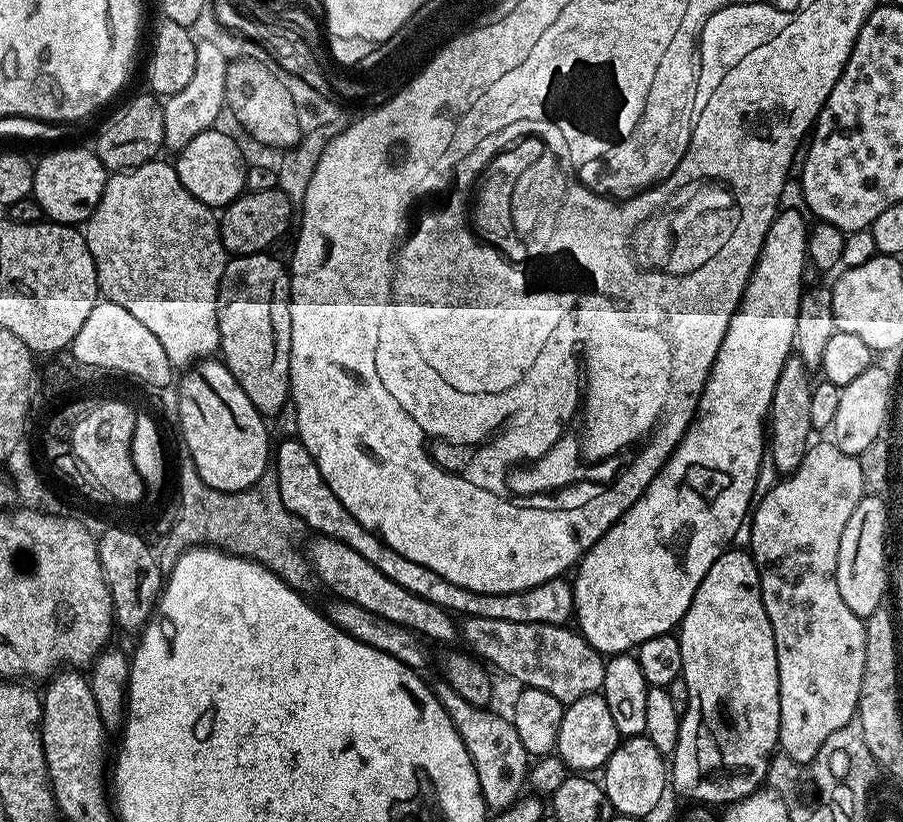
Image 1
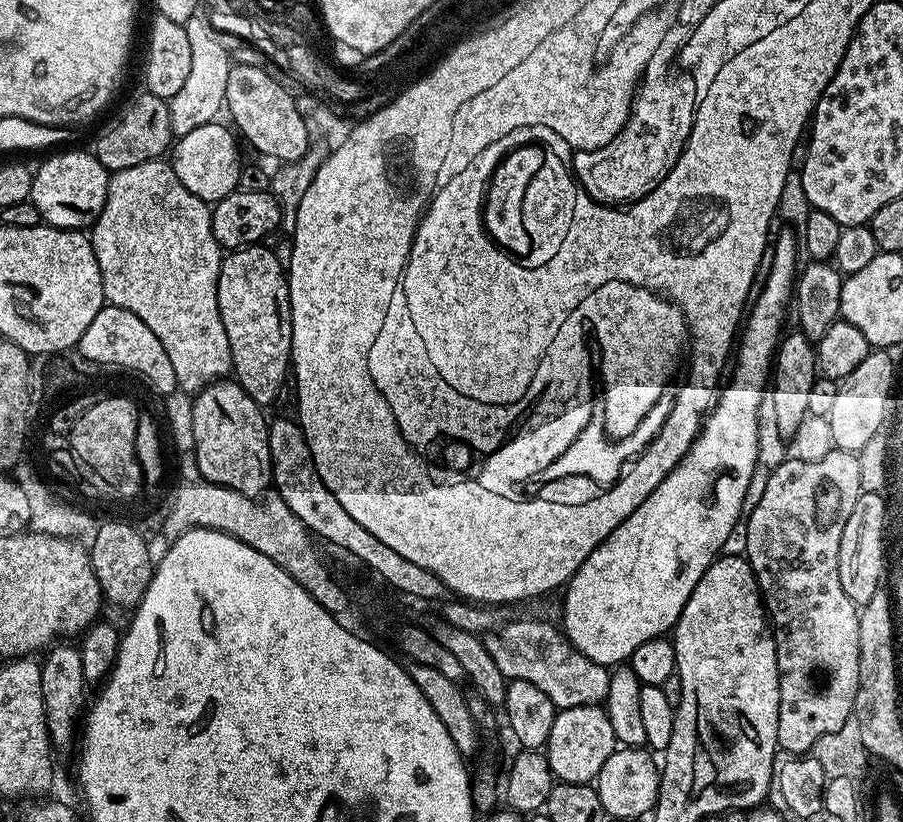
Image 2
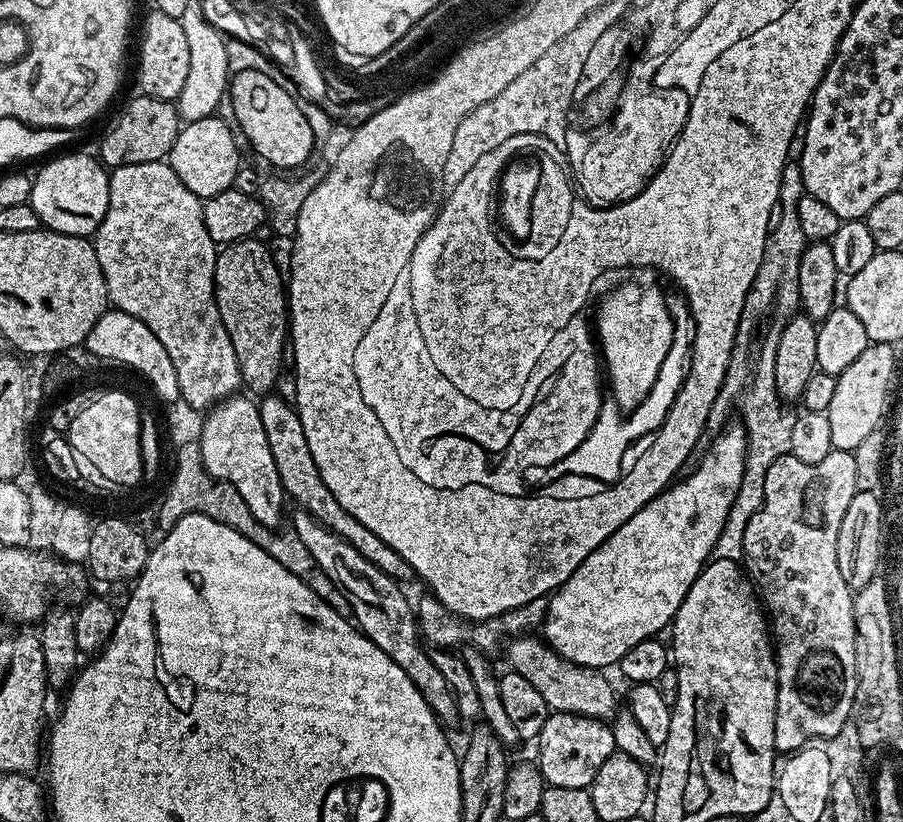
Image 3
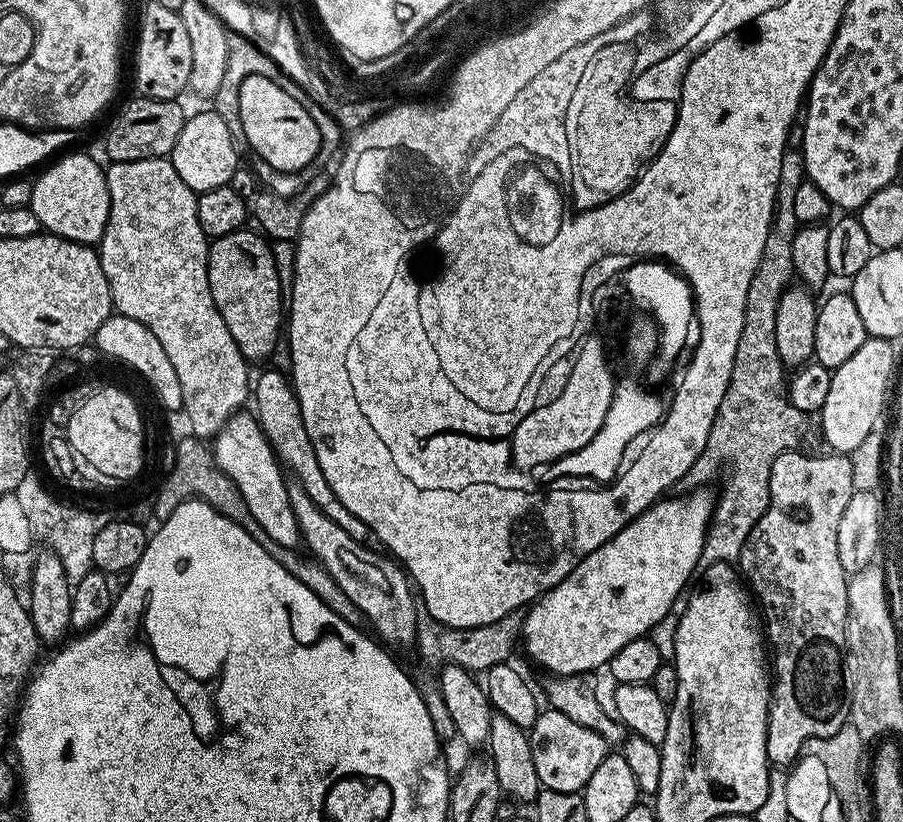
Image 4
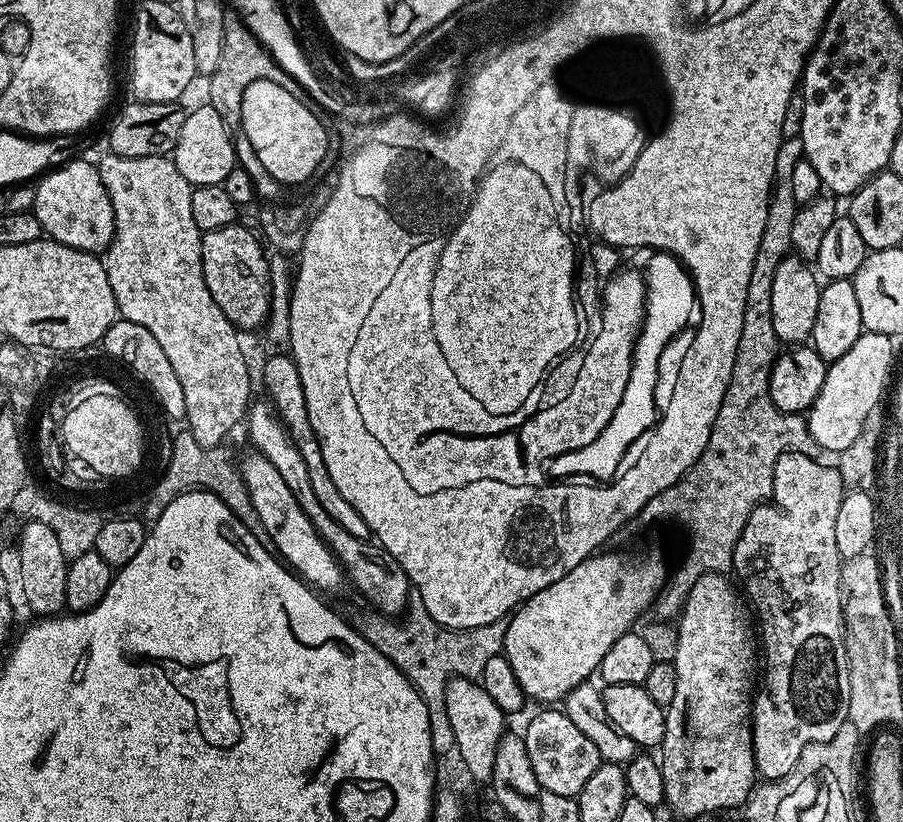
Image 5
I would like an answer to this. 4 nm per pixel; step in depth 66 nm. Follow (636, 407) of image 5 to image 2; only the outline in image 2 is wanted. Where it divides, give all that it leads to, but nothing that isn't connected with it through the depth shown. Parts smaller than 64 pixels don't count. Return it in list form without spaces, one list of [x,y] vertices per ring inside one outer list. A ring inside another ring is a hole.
[[[666,390],[662,393],[658,402],[654,403],[653,409],[635,427],[634,432],[621,440],[614,440],[609,437],[604,432],[603,417],[600,414],[593,415],[592,420],[586,422],[582,434],[578,434],[578,438],[574,438],[574,442],[570,442],[568,449],[542,473],[543,479],[550,481],[566,478],[568,475],[585,475],[586,478],[593,479],[594,482],[603,486],[615,484],[629,461],[639,456],[647,448],[648,443],[656,437],[658,430],[662,430],[662,422],[666,422],[672,409],[672,398],[673,393],[671,391]]]

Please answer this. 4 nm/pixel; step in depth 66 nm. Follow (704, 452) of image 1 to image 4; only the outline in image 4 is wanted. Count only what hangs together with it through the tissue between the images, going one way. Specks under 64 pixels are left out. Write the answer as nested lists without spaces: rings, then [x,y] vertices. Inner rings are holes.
[[[692,490],[687,494],[680,495],[684,496],[669,495],[667,498],[661,498],[655,504],[650,505],[642,514],[635,516],[626,527],[618,530],[618,534],[613,540],[607,540],[605,544],[598,546],[598,550],[587,553],[582,560],[577,560],[575,566],[560,578],[559,584],[552,585],[552,589],[549,592],[545,592],[539,600],[535,601],[523,613],[522,648],[525,648],[532,655],[534,663],[541,664],[548,671],[548,674],[552,676],[576,676],[580,672],[591,672],[599,669],[599,664],[600,667],[607,665],[608,661],[614,658],[614,654],[618,654],[618,650],[622,650],[622,646],[626,646],[626,642],[647,637],[651,633],[648,632],[651,628],[658,627],[667,618],[668,611],[675,606],[676,599],[680,596],[680,591],[684,587],[686,587],[685,589],[689,587],[690,581],[697,571],[696,566],[698,565],[699,567],[701,565],[704,555],[704,543],[708,533],[708,523],[712,520],[712,509],[714,507],[713,493],[711,496],[708,490]]]

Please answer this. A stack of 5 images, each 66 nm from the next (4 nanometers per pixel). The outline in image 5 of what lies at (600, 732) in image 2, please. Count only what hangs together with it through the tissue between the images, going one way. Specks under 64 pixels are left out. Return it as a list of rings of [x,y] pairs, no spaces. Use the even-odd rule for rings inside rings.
[[[562,710],[556,712],[540,712],[522,729],[526,754],[530,754],[530,766],[534,766],[543,791],[550,794],[577,797],[591,775],[602,763],[598,754],[598,746],[570,722],[570,718]]]

